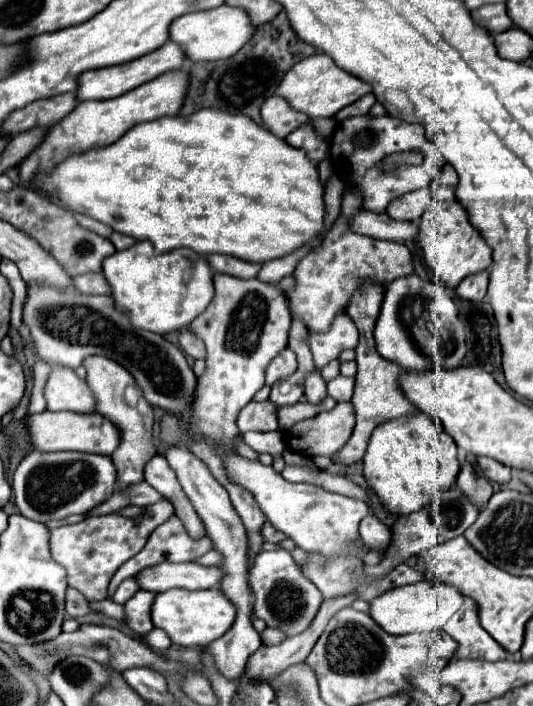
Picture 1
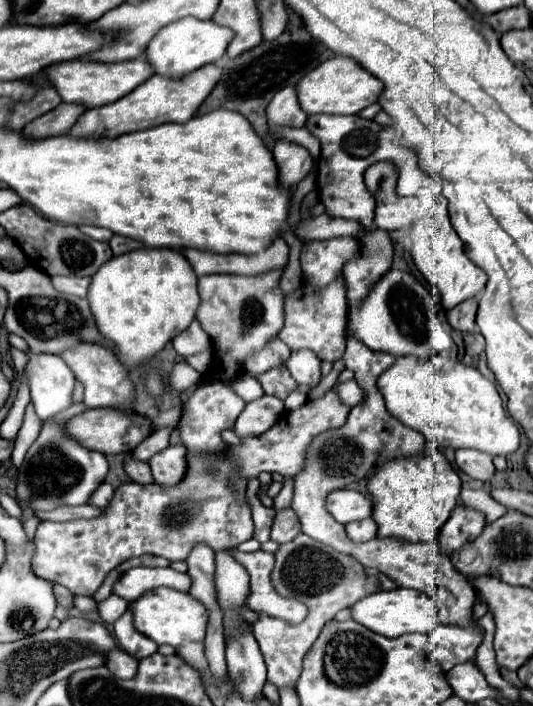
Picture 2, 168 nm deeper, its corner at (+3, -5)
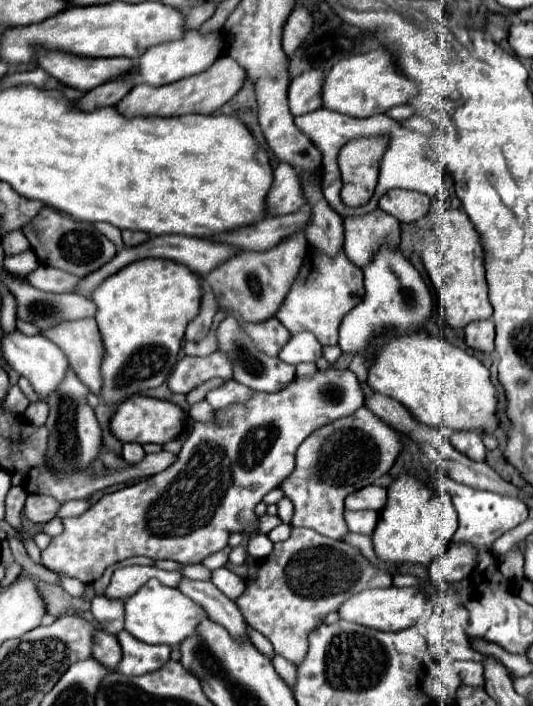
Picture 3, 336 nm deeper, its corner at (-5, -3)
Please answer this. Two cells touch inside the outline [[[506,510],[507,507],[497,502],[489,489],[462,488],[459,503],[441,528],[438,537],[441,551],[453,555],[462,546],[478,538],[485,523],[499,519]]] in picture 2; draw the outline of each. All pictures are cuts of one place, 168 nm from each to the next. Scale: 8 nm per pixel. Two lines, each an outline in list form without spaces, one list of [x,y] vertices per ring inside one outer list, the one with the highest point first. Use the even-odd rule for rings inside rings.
[[[464,487],[459,495],[459,502],[464,506],[482,512],[486,516],[486,523],[499,519],[508,510],[507,507],[503,507],[500,502],[493,498],[490,490],[487,488],[472,490]]]
[[[457,503],[447,522],[441,528],[438,543],[441,551],[453,555],[462,546],[478,538],[486,523],[486,516],[479,510]]]

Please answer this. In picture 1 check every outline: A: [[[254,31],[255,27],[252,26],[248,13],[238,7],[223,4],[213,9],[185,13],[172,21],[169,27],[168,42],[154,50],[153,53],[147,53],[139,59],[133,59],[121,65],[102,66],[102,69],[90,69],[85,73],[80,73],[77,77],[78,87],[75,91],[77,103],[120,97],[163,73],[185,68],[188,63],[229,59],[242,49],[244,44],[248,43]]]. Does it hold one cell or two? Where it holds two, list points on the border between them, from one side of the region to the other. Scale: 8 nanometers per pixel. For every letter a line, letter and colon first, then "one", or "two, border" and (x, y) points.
A: two, border (168, 40), (181, 47), (188, 62)

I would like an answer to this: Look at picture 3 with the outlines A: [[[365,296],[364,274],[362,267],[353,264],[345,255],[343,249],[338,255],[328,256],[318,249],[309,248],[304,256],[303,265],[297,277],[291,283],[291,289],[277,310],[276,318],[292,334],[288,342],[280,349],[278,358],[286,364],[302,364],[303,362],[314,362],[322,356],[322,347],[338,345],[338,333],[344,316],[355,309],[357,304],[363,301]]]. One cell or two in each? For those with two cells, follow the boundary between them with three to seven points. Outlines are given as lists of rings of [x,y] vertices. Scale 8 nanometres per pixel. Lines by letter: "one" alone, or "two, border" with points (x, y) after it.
A: two, border (292, 334), (307, 329), (313, 334), (321, 347)

